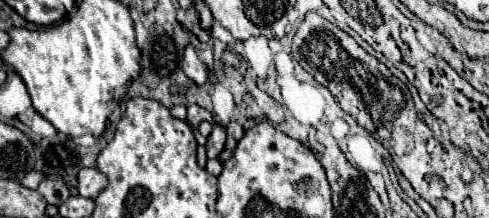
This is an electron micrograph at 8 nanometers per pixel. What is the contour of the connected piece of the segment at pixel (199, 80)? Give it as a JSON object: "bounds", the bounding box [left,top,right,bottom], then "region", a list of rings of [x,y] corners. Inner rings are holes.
{"bounds":[184,46,208,86],"region":[[[186,46],[186,50],[184,50],[184,74],[196,86],[204,86],[208,80],[208,70],[192,46]]]}

